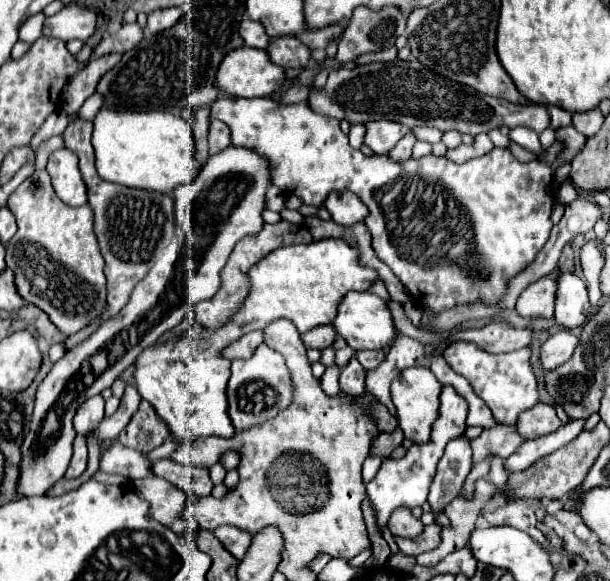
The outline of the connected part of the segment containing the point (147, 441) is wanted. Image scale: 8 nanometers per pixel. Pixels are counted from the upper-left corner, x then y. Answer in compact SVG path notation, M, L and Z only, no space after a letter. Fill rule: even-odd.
M142 401L130 423L118 435L118 441L130 449L140 449L144 453L160 447L164 441L172 439L168 425L158 417L152 415L152 405Z

